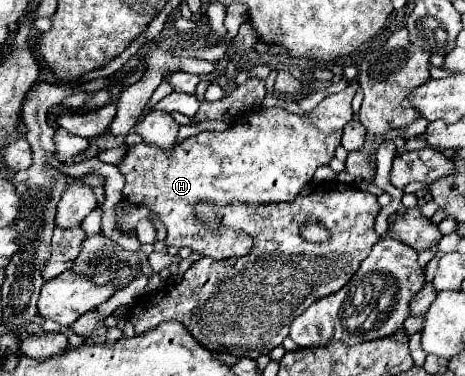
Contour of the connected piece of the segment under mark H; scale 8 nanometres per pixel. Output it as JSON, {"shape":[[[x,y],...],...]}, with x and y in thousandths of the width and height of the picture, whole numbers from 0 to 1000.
{"shape":[[[751,221],[746,237],[720,253],[703,253],[673,295],[665,316],[647,316],[643,306],[617,301],[613,290],[561,290],[557,301],[535,301],[531,311],[514,316],[501,338],[480,354],[467,348],[437,348],[385,380],[368,407],[342,407],[342,396],[325,396],[316,380],[277,386],[265,423],[252,434],[260,465],[269,471],[265,529],[282,545],[312,545],[325,561],[342,566],[346,588],[359,604],[355,652],[376,657],[411,657],[445,684],[480,689],[480,684],[523,684],[544,657],[542,633],[523,614],[454,614],[428,582],[419,545],[428,540],[458,540],[458,545],[492,545],[492,540],[527,540],[527,545],[578,545],[600,535],[630,535],[639,513],[652,503],[656,487],[673,476],[682,444],[703,439],[720,418],[720,396],[733,380],[738,338],[755,322],[759,290],[755,263],[768,242],[772,221]]]}

